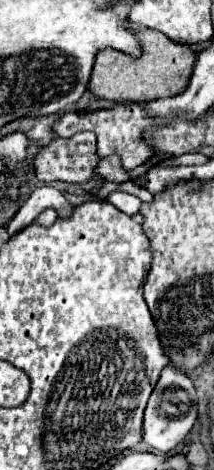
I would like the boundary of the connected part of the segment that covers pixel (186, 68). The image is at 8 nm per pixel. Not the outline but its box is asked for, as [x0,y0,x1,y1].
[88,30,196,102]

